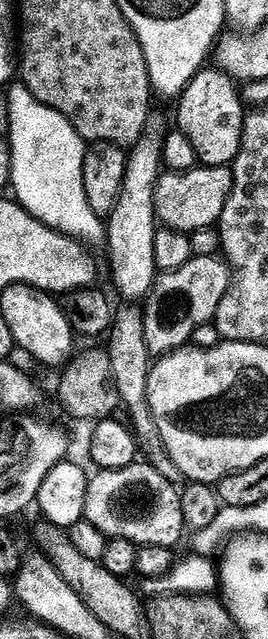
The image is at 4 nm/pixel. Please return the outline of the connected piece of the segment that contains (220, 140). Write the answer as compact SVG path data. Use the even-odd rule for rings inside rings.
M205 67L196 74L178 99L176 121L179 132L184 133L192 143L201 166L231 166L240 154L244 138L246 105L242 100L237 82L224 72L223 68Z

